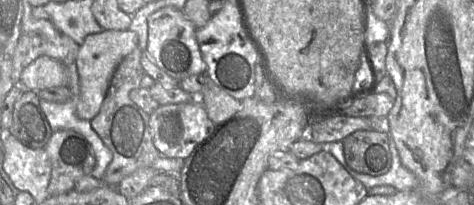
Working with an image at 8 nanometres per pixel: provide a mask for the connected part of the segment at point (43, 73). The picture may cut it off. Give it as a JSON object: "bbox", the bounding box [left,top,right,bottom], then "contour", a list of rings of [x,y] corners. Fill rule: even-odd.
{"bbox":[21,55,67,92],"contour":[[[42,55],[24,68],[21,83],[27,91],[36,92],[51,87],[67,87],[67,69],[61,62]]]}

